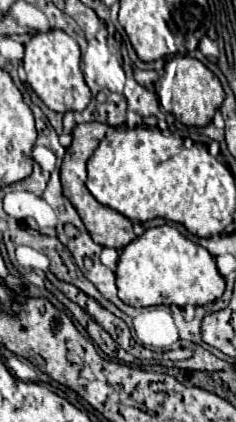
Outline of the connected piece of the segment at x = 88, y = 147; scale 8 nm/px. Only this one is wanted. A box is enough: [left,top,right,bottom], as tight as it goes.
[60,123,136,249]

